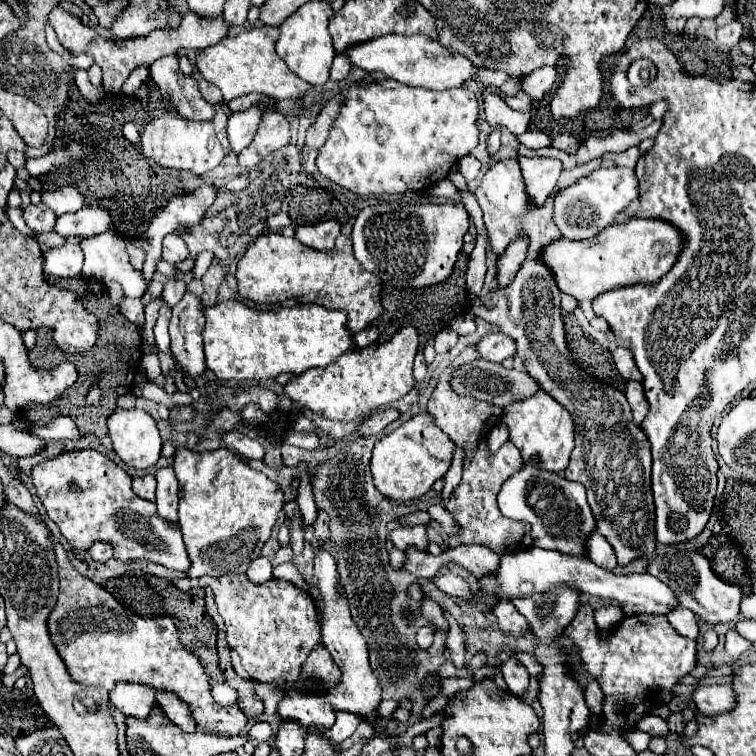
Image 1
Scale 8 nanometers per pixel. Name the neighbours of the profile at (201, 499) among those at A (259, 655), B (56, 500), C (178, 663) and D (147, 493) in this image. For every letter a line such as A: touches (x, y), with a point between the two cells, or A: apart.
A: touches (220, 575)
B: touches (184, 546)
C: apart
D: apart

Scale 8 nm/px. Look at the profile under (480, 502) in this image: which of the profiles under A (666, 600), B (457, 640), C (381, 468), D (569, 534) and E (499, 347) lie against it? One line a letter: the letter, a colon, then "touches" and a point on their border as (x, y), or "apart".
A: touches (517, 551)
B: apart
C: touches (441, 429)
D: touches (510, 517)
E: touches (478, 352)

